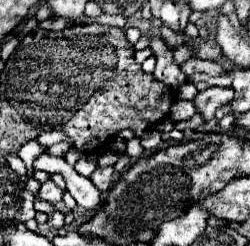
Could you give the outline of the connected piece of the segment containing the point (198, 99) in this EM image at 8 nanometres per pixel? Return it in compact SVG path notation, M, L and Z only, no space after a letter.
M208 87L206 91L200 91L194 97L194 103L198 107L198 113L202 113L206 121L210 121L214 117L214 111L224 103L230 103L232 99L234 99L232 87Z

